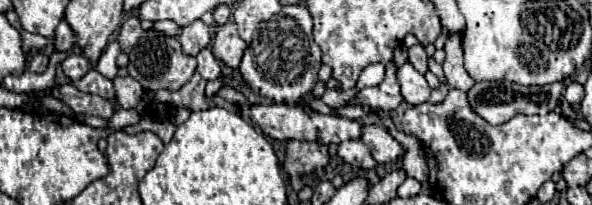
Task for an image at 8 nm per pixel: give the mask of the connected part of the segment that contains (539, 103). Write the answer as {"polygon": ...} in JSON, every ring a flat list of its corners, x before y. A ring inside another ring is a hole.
{"polygon":[[477,82,469,92,467,92,467,100,471,104,471,108,491,126,503,124,507,120,511,120,517,114,547,114,551,112,559,98,561,98,561,90,563,84,555,82,555,84,545,84,545,86,521,86,515,82]]}

